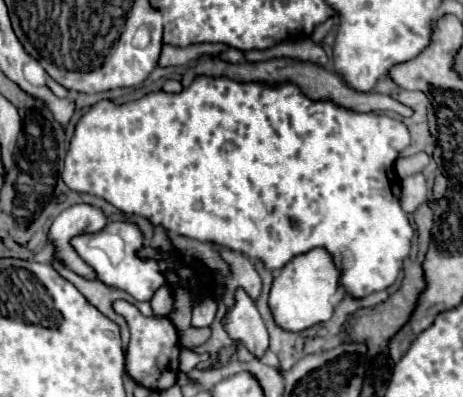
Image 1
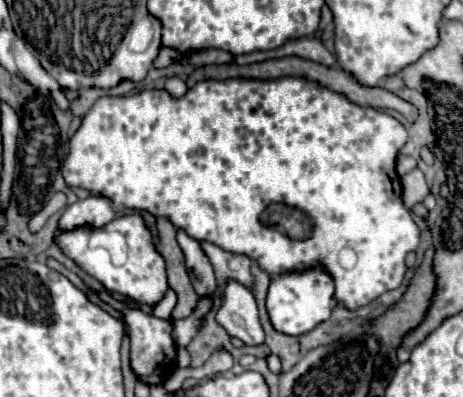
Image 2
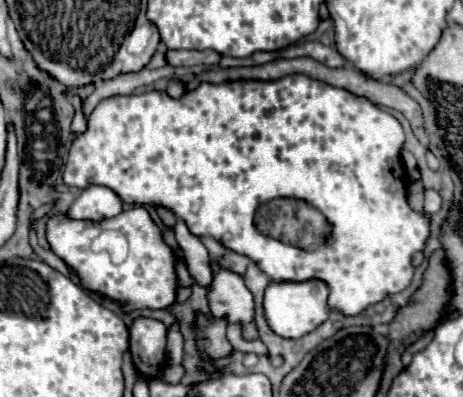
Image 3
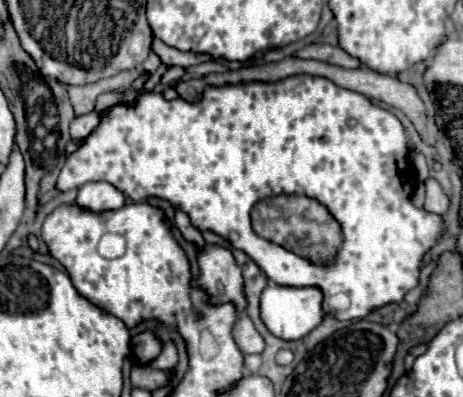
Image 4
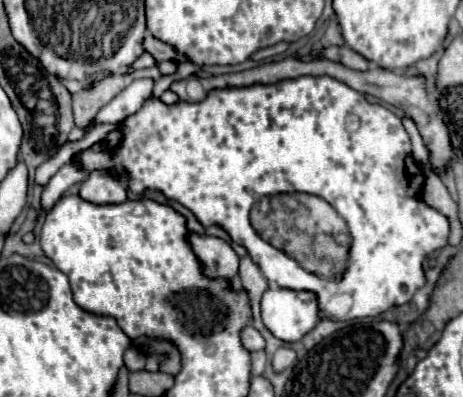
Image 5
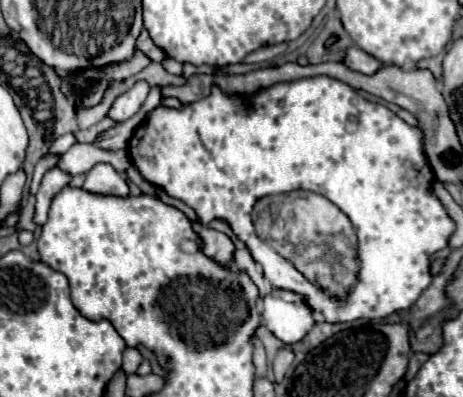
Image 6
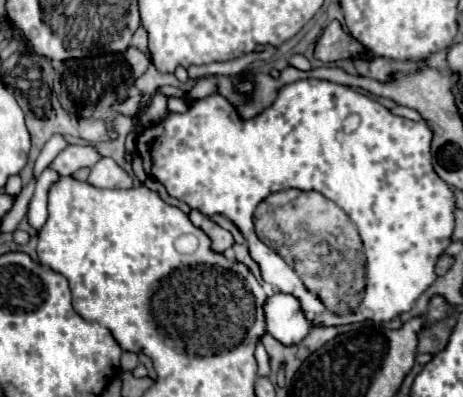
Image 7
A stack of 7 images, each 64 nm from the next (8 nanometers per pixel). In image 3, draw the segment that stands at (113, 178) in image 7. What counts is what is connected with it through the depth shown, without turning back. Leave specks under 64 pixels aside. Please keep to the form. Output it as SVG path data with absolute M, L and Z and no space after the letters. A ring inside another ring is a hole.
M90 186L74 200L68 210L70 220L108 220L122 212L120 198L104 186Z

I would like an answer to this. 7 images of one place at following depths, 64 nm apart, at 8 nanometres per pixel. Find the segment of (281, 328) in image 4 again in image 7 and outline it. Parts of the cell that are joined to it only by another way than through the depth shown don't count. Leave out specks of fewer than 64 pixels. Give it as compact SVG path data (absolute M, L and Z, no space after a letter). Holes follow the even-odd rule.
M272 294L264 304L264 316L266 330L286 346L302 342L312 330L312 324L308 324L308 318L300 308L300 302L292 294Z

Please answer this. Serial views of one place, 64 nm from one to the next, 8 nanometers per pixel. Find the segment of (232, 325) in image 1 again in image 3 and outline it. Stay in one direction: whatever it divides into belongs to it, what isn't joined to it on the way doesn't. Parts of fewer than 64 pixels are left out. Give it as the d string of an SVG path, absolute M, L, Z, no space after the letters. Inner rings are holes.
M214 268L214 280L212 288L208 290L208 300L210 300L210 310L214 318L222 318L228 324L240 324L242 336L246 340L256 340L256 322L252 320L254 316L254 296L246 288L242 276Z

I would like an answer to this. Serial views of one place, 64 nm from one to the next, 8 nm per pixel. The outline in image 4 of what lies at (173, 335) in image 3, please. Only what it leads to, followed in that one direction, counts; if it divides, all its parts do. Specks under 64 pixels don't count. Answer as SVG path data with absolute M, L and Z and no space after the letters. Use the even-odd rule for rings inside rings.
M169 341L164 344L162 354L154 362L150 362L150 366L160 368L160 370L170 370L176 366L176 362L178 362L178 350L176 350L176 344Z

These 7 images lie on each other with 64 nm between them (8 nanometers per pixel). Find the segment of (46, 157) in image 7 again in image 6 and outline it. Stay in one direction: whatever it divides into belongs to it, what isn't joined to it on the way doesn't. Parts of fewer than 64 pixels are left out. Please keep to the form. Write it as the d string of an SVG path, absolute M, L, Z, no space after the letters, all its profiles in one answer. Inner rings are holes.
M64 134L64 136L60 136L60 138L56 138L56 140L52 142L50 152L52 152L52 154L64 154L74 142L76 142L76 136L74 136L74 134Z

